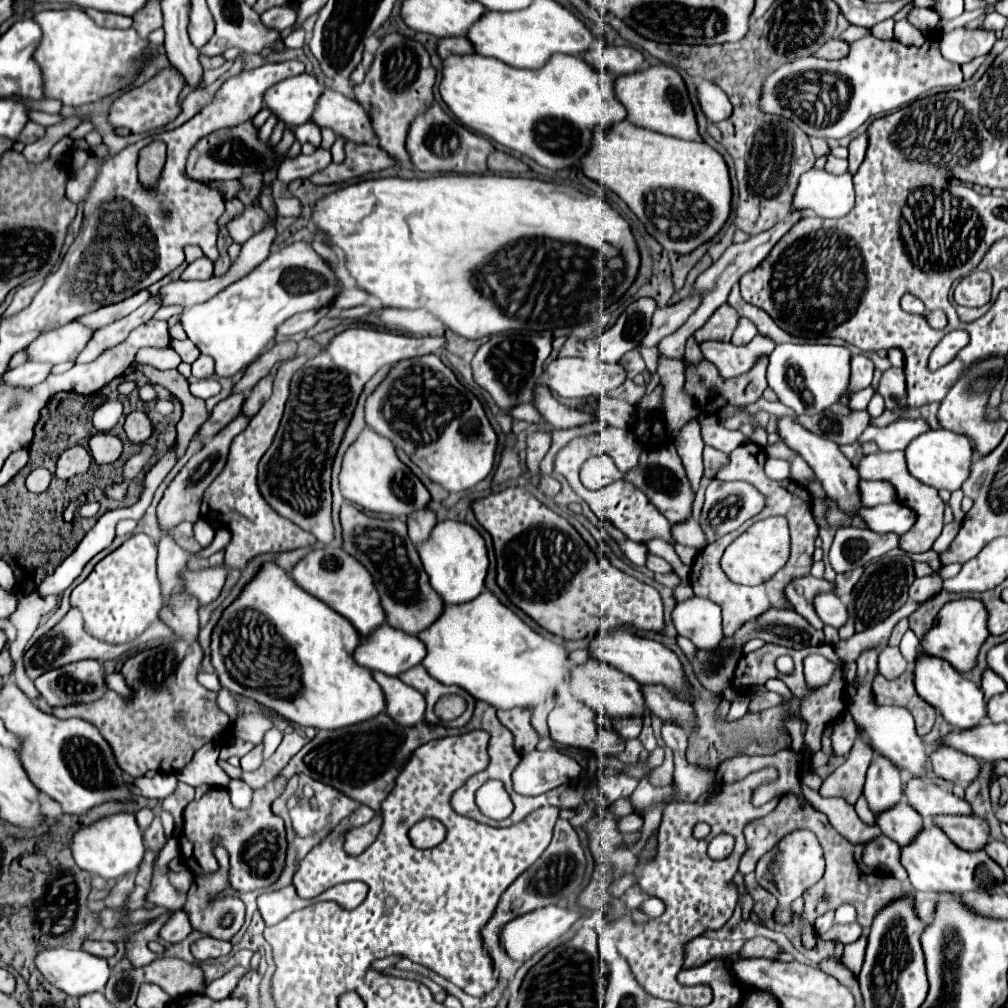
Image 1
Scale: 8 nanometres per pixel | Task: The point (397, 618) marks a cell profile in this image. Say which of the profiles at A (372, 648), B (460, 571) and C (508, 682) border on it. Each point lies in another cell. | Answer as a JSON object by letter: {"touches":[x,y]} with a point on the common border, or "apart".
{"A":{"touches":[399,629]},"B":{"touches":[428,575]},"C":{"touches":[434,622]}}

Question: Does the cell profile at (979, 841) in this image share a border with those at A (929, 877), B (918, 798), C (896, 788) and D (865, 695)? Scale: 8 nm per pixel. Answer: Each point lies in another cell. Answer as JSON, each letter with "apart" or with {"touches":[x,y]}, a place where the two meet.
{"A":{"touches":[952,841]},"B":{"touches":[950,814]},"C":"apart","D":"apart"}

